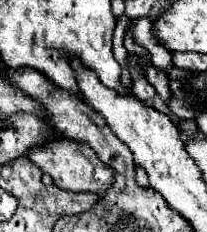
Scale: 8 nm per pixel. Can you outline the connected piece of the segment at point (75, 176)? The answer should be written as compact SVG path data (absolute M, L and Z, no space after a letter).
M59 138L57 142L45 144L43 148L35 148L33 152L27 154L45 174L49 174L55 182L55 186L63 190L75 190L75 192L95 192L104 194L114 182L114 170L105 165L97 154L87 146L79 144L75 140L65 140Z

